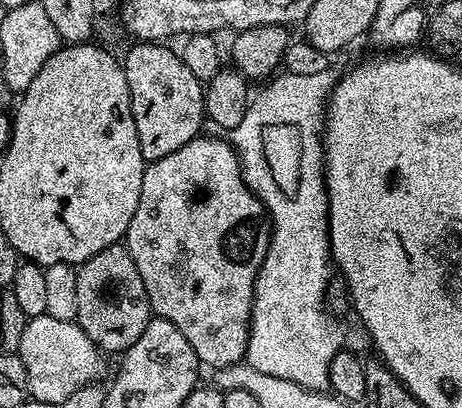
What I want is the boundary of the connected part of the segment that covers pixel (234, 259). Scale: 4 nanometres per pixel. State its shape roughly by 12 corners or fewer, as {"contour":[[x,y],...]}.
{"contour":[[230,140],[150,162],[125,244],[212,370],[247,356],[271,219]]}

